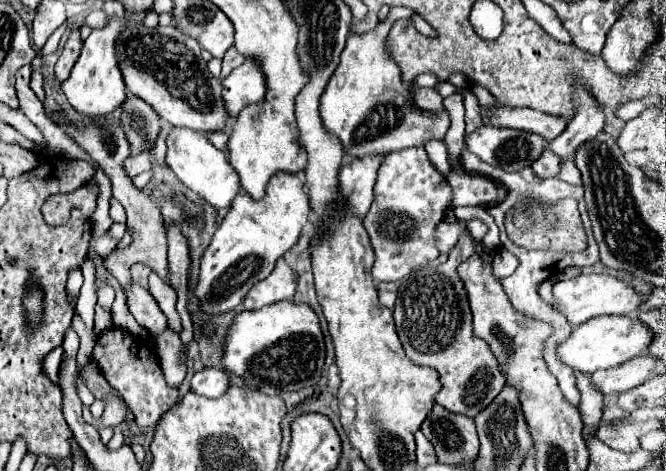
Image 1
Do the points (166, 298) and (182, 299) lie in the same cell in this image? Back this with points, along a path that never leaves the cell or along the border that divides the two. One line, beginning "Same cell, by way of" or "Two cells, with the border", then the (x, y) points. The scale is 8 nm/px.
Two cells, with the border (169, 282), (171, 287), (175, 290), (177, 294), (176, 310), (180, 316), (183, 328), (183, 330), (179, 333)

